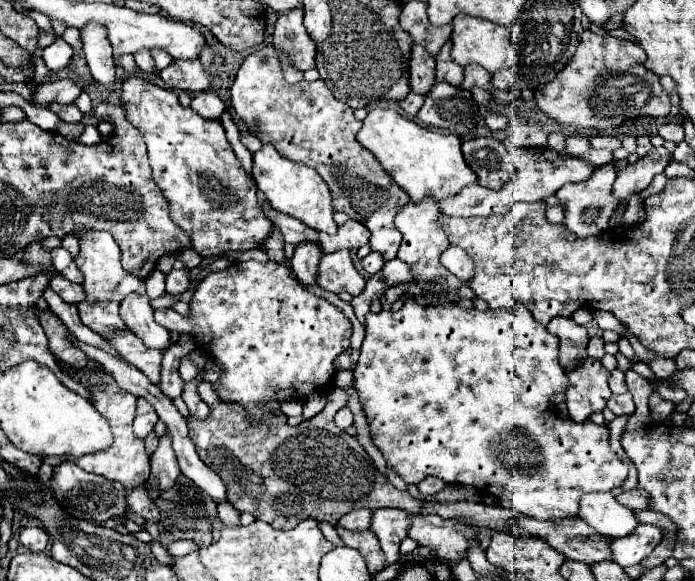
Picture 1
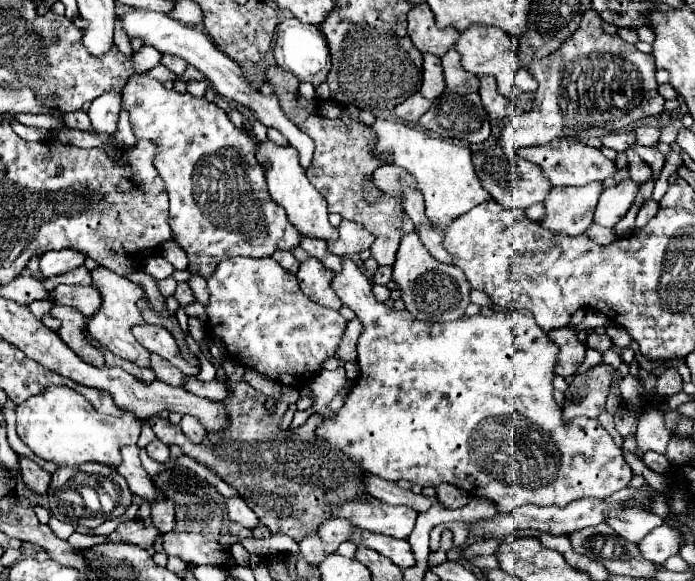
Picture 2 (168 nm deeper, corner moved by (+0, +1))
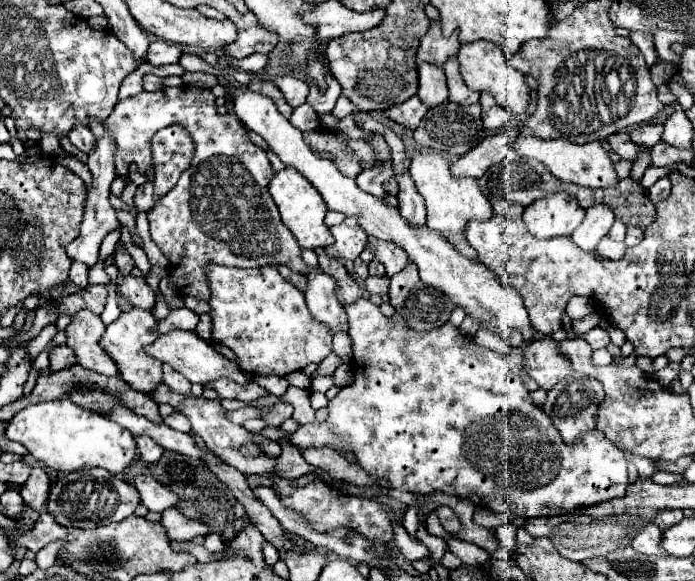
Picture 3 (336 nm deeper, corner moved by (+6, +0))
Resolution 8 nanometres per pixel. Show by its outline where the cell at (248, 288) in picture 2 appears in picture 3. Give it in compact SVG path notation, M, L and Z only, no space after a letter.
M208 263L204 267L208 287L212 291L212 341L230 347L236 353L240 369L250 375L288 375L292 371L300 371L310 363L320 363L332 353L332 333L324 329L314 317L310 315L304 295L286 281L276 267L258 267L258 269L238 269L238 267L224 267L216 263Z

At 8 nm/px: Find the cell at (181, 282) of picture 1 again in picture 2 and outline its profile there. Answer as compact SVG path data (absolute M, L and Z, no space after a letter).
M178 282L178 288L176 288L176 292L174 292L174 298L176 298L178 304L182 304L182 306L186 306L188 302L194 300L194 294L192 294L188 282Z

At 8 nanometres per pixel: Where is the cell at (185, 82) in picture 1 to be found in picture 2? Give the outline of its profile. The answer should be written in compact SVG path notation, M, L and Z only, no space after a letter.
M162 56L162 64L174 72L176 76L182 76L184 70L186 70L186 62L182 58L176 58L176 56Z

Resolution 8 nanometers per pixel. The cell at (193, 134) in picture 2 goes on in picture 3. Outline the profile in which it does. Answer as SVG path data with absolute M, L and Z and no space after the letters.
M190 85L162 87L118 101L104 121L106 133L112 133L116 143L116 175L128 175L132 163L138 165L142 175L148 173L154 163L150 147L154 133L174 123L190 131L196 155L176 187L156 201L148 213L148 223L152 241L170 261L170 279L178 295L210 301L202 269L210 261L236 267L292 265L292 271L308 275L308 265L300 255L302 249L282 223L278 207L268 193L274 169L266 153L248 141L246 129L236 115L218 115L216 97L210 89Z

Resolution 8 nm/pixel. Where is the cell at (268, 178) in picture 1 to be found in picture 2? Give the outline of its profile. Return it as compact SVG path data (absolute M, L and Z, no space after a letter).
M264 140L264 142L258 142L256 160L262 162L262 166L266 170L266 182L268 182L270 196L286 210L288 220L298 228L300 234L322 238L322 240L338 238L338 230L328 222L328 204L326 204L324 196L308 182L304 168L298 162L296 148L292 148L292 146L282 148L270 140Z

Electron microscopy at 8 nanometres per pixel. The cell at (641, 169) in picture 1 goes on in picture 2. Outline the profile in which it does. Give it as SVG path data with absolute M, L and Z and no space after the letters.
M630 178L618 182L612 188L606 188L598 200L598 208L594 212L594 222L600 226L606 226L606 228L614 228L632 208L632 204L638 196L638 190L640 190L640 184Z

